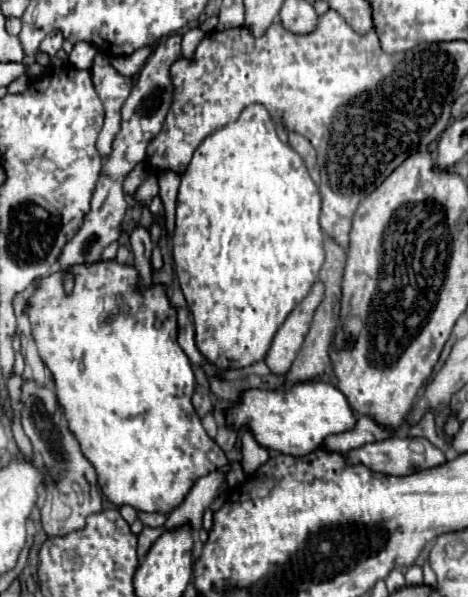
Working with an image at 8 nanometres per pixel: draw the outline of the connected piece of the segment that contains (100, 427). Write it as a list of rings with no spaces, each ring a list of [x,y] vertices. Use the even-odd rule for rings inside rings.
[[[98,262],[98,264],[92,264],[92,266],[76,266],[74,274],[76,274],[76,284],[74,284],[74,292],[70,296],[66,296],[64,290],[62,290],[62,276],[60,276],[60,272],[54,272],[54,274],[50,274],[48,278],[44,278],[40,282],[38,290],[30,298],[28,316],[30,316],[32,336],[34,336],[34,342],[38,346],[40,358],[46,362],[48,370],[54,376],[58,402],[64,408],[64,414],[66,414],[66,420],[68,420],[68,426],[70,426],[72,434],[80,442],[82,454],[96,468],[98,486],[100,486],[102,494],[116,506],[128,504],[128,506],[132,506],[138,512],[170,514],[176,506],[180,506],[180,502],[186,498],[188,490],[194,486],[194,482],[198,478],[202,478],[204,474],[208,474],[214,468],[218,468],[218,464],[228,464],[222,448],[206,434],[198,414],[192,408],[190,398],[194,394],[194,372],[192,372],[192,364],[190,364],[188,356],[184,354],[184,350],[176,342],[176,332],[178,332],[178,328],[176,328],[176,310],[170,306],[162,286],[150,286],[146,290],[138,288],[138,272],[136,272],[134,266],[128,266],[128,264],[122,266],[118,262]],[[108,296],[114,296],[116,304],[118,304],[118,316],[114,320],[106,314],[106,302],[104,300]]]

